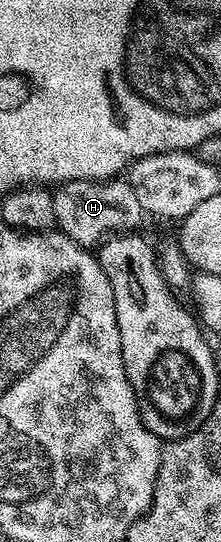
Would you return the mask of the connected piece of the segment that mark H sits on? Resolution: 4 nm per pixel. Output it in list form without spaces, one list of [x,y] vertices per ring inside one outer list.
[[[125,178],[108,180],[69,180],[52,189],[55,202],[57,228],[71,238],[80,248],[96,249],[106,238],[114,234],[129,234],[143,219],[139,198]]]

